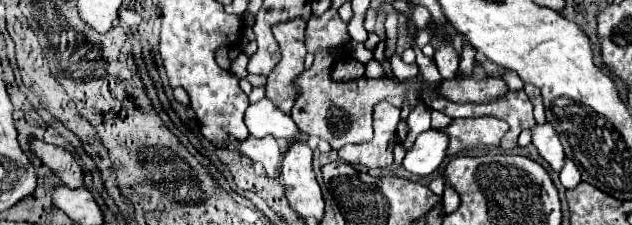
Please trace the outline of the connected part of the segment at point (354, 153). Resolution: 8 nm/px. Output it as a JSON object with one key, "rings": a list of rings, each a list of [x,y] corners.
{"rings":[[[387,101],[375,103],[373,125],[375,137],[363,145],[345,145],[341,147],[339,159],[349,165],[365,165],[371,169],[385,169],[393,163],[393,147],[397,145],[397,123],[401,109],[393,107]]]}

